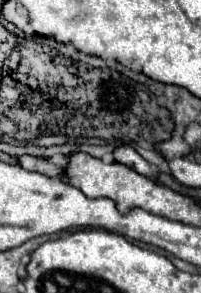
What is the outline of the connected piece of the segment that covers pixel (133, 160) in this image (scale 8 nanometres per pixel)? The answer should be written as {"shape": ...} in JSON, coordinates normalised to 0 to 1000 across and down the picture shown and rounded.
{"shape":[[[607,491],[607,498],[577,498],[567,505],[567,546],[647,567],[657,580],[677,580],[706,601],[776,608],[776,587],[746,573],[746,560],[657,498],[637,498],[637,491]]]}

